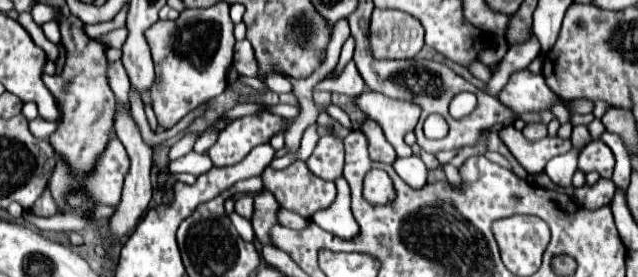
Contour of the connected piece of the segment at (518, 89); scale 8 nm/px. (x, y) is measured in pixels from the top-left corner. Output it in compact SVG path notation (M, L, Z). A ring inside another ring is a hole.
M528 69L516 71L510 75L510 81L500 91L498 99L516 113L550 109L550 103L556 95L548 89L542 75L536 75Z

